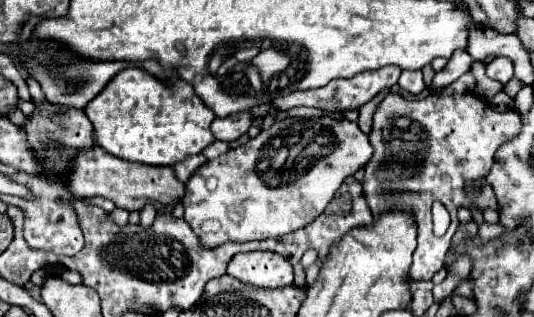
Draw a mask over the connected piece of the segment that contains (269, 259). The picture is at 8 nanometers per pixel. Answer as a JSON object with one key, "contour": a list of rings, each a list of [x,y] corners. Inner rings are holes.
{"contour":[[[275,252],[235,254],[227,266],[227,274],[259,288],[281,288],[293,284],[293,266]]]}

